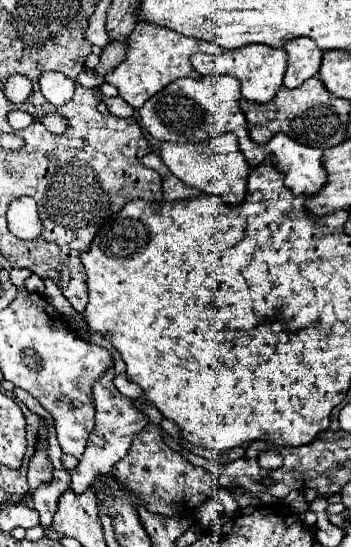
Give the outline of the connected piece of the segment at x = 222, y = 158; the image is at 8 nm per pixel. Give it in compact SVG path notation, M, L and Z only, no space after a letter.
M225 133L215 139L207 139L203 143L189 143L189 141L161 143L159 155L161 155L163 163L171 169L171 173L177 179L181 179L187 187L195 187L209 195L223 197L223 203L227 203L227 205L243 203L245 193L247 193L249 163L245 161L245 157L241 153L235 135Z

